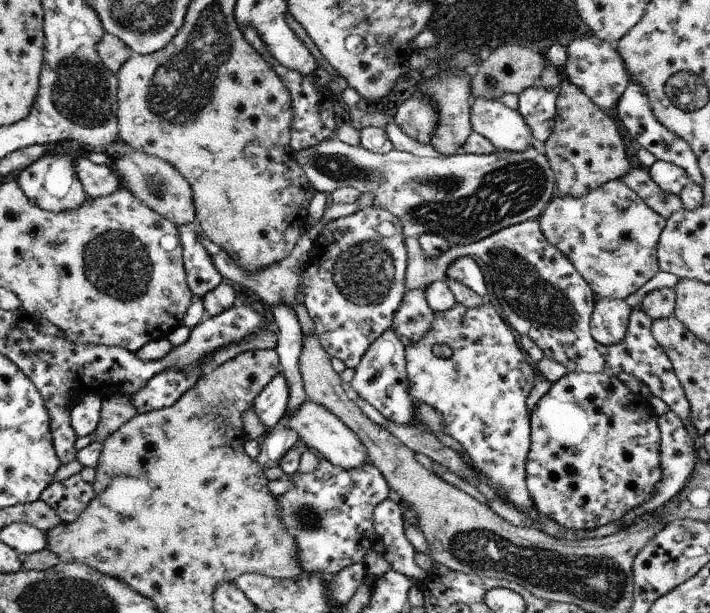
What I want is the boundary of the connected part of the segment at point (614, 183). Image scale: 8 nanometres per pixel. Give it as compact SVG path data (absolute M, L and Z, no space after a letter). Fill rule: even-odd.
M611 180L586 196L554 196L539 216L540 228L546 240L558 248L574 264L596 298L626 300L638 292L659 271L657 250L666 219L654 212L623 180Z

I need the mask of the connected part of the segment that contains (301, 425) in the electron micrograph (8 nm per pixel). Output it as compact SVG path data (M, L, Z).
M307 399L304 404L300 404L296 410L288 412L286 426L290 426L296 434L298 440L303 441L311 451L318 451L320 456L344 470L354 470L364 464L371 462L368 458L368 450L362 444L362 440L346 426L337 416L334 416L330 410L320 404Z

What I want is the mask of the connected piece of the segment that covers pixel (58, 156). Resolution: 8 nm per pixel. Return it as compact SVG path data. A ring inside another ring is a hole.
M75 144L60 145L56 151L48 151L42 157L35 159L30 166L17 174L16 181L21 185L29 200L46 211L76 210L88 200L88 194L82 186L81 179L77 176L77 169L74 168L74 160L82 156L83 152L87 151Z

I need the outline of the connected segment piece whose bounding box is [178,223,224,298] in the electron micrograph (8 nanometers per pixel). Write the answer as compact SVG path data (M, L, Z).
M190 223L178 227L180 244L183 248L183 263L186 269L186 284L194 296L203 298L212 292L223 280L210 253L206 252L198 224Z

